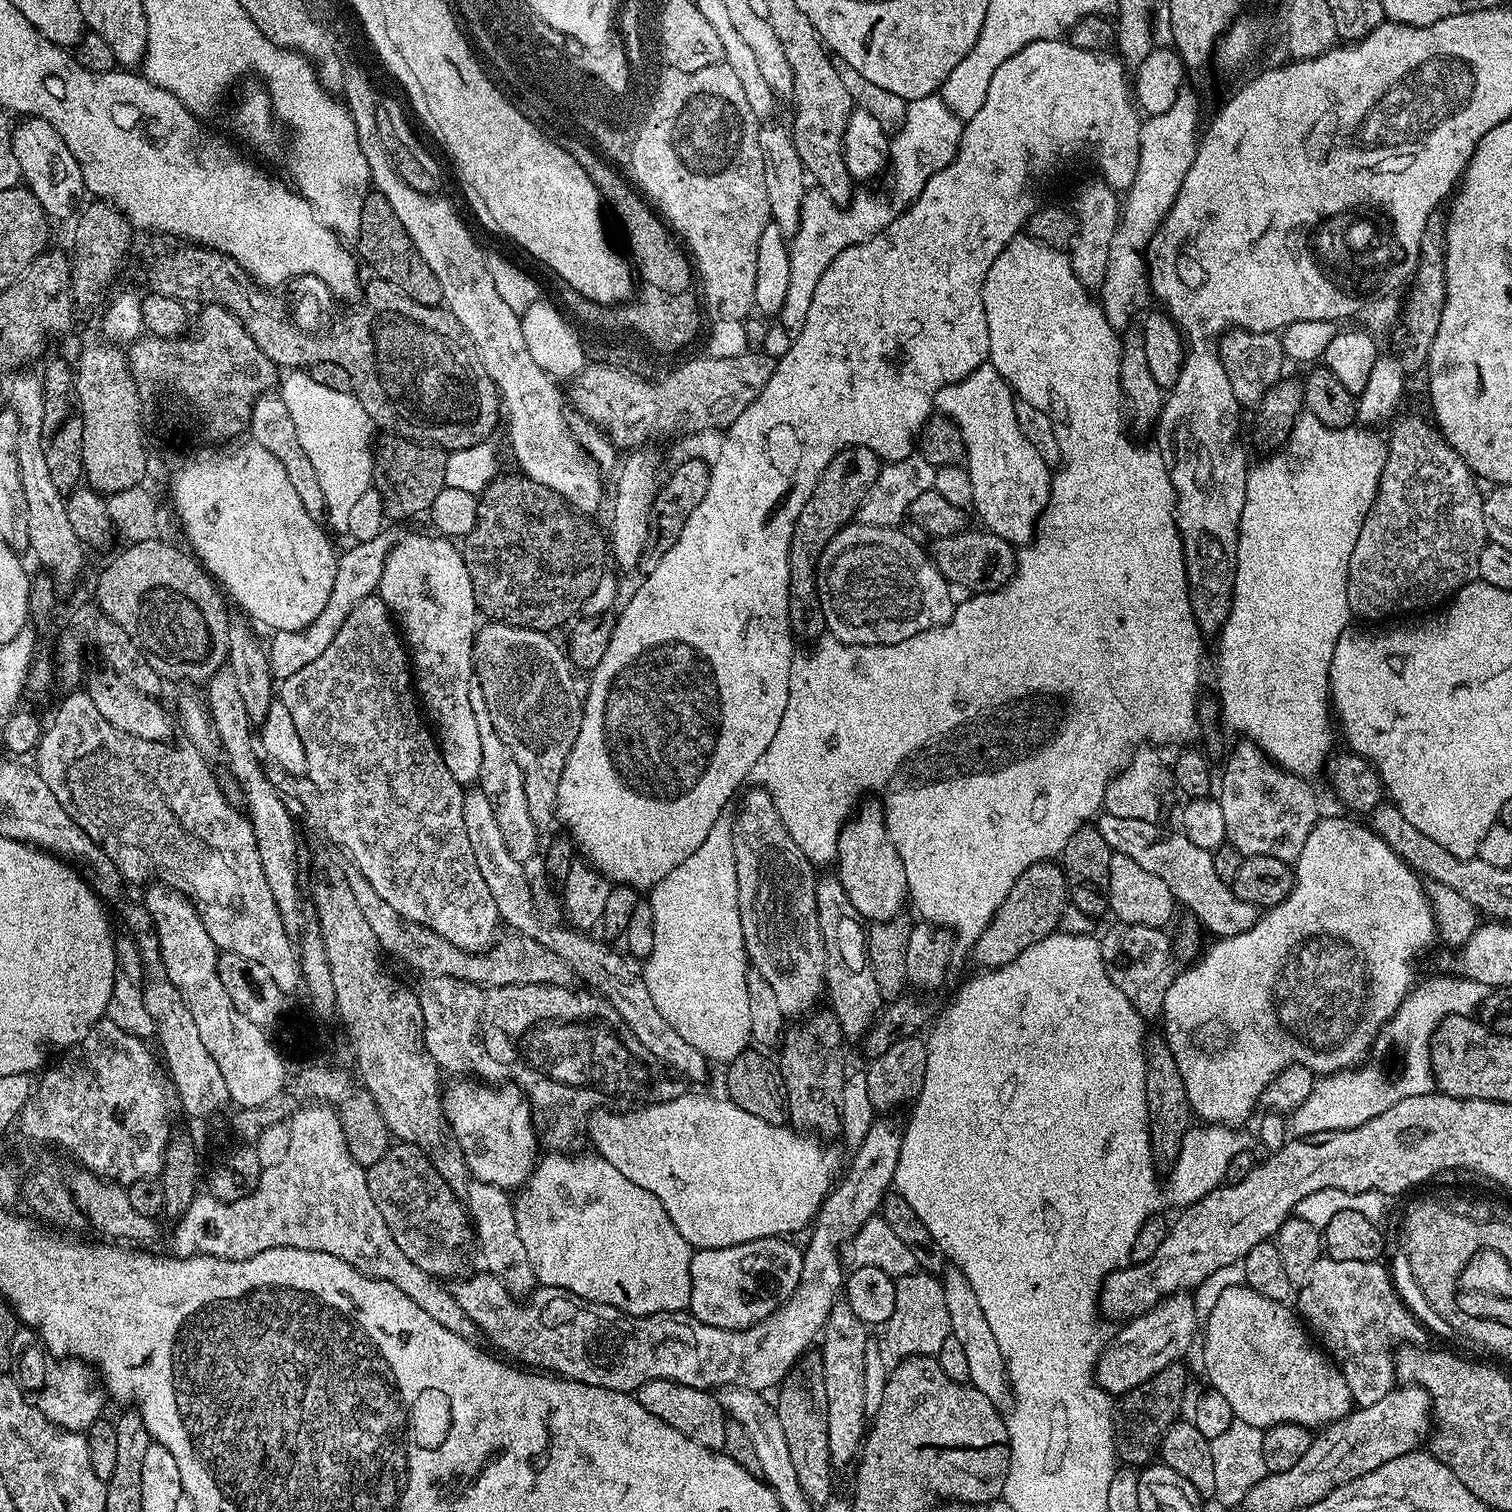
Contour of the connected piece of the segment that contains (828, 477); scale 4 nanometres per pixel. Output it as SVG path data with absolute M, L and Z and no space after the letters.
M853 446L844 448L826 466L818 478L802 514L794 522L794 534L788 551L790 562L790 582L788 583L788 617L792 623L793 633L797 637L812 636L816 638L825 631L826 617L822 614L816 589L816 566L820 553L848 524L853 523L857 508L863 496L870 490L871 484L878 478L882 461L874 450Z

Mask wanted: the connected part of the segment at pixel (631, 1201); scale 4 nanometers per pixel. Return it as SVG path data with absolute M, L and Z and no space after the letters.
M552 1150L547 1153L549 1156L541 1155L538 1163L532 1169L532 1175L528 1177L526 1186L519 1189L518 1195L514 1200L514 1207L516 1210L516 1233L518 1238L522 1238L522 1246L526 1246L526 1254L530 1258L530 1266L534 1266L534 1274L536 1275L537 1281L543 1286L558 1286L562 1290L570 1290L574 1294L578 1294L582 1298L587 1300L593 1300L599 1304L609 1304L614 1306L618 1310L623 1312L629 1312L635 1316L649 1316L655 1312L682 1312L688 1308L690 1302L690 1262L692 1261L692 1253L694 1251L691 1244L686 1242L686 1238L682 1238L682 1234L678 1234L678 1230L674 1226L674 1222L670 1222L670 1218L666 1214L666 1210L662 1206L662 1202L658 1202L658 1198L654 1194L650 1194L646 1190L642 1190L642 1186L634 1186L634 1182L630 1182L630 1178L622 1178L622 1174L618 1174L618 1170L614 1170L614 1166L610 1166L610 1162L606 1162L602 1157L595 1154L589 1154L589 1156L568 1156L572 1154L565 1154L560 1150Z

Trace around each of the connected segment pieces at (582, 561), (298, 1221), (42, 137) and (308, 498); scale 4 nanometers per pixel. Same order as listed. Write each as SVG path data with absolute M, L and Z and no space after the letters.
M515 475L489 479L483 492L479 493L477 520L473 529L463 537L462 555L470 574L474 602L489 621L551 633L552 628L567 625L577 615L575 612L587 605L598 582L606 574L606 536L603 531L600 533L594 521L588 520L592 518L574 514L563 497L534 483L526 475Z
M312 1102L307 1105L309 1108L301 1107L292 1113L287 1121L290 1130L290 1147L287 1153L282 1157L282 1162L277 1162L274 1166L263 1169L260 1173L260 1181L254 1191L246 1198L238 1198L234 1202L227 1204L218 1198L214 1198L211 1194L198 1194L193 1198L190 1208L175 1221L172 1232L172 1244L175 1255L177 1256L217 1256L223 1260L245 1260L254 1254L262 1254L262 1250L270 1250L271 1248L297 1248L298 1250L318 1250L326 1254L334 1254L334 1258L342 1258L342 1262L346 1262L350 1266L354 1266L362 1274L372 1276L376 1280L385 1280L394 1286L398 1286L398 1290L402 1290L402 1294L406 1294L414 1302L418 1302L418 1306L422 1306L422 1310L426 1310L426 1314L430 1314L430 1318L434 1318L434 1322L442 1322L442 1326L446 1326L446 1330L454 1330L454 1334L458 1334L462 1338L472 1340L477 1335L477 1328L474 1322L470 1322L470 1318L466 1318L466 1312L458 1306L458 1302L452 1297L451 1291L447 1287L443 1288L439 1279L433 1278L430 1274L426 1274L426 1270L418 1270L418 1266L414 1266L414 1262L410 1262L410 1258L406 1258L406 1254L402 1254L402 1250L398 1250L398 1242L394 1242L394 1234L390 1234L390 1230L386 1226L386 1222L382 1219L382 1214L378 1214L378 1206L374 1202L374 1198L370 1198L370 1186L368 1185L368 1174L366 1169L358 1162L354 1162L354 1158L350 1154L346 1146L346 1140L342 1134L342 1126L340 1125L340 1114L335 1107L329 1106L323 1102Z
M37 116L21 119L20 122L12 129L12 149L14 158L18 158L23 183L32 191L34 198L38 198L42 210L53 221L64 220L68 215L71 217L77 211L81 203L80 195L85 195L86 189L82 170L74 154L70 154L70 146L62 142L58 130L54 130L50 122L39 120Z
M278 394L256 397L252 402L252 412L248 416L247 431L251 439L258 442L258 446L266 446L266 450L270 450L270 454L274 454L278 462L282 462L282 470L286 470L290 483L298 493L298 498L302 498L302 506L306 506L306 514L310 514L310 518L315 520L327 521L326 498L322 494L322 486L318 483L318 474L315 473L310 458L306 458L306 450L302 450L298 442L294 421L290 419L290 410L286 410L284 399Z

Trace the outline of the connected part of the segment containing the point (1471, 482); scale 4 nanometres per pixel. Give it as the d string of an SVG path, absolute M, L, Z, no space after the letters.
M1408 416L1393 428L1386 447L1388 456L1384 459L1380 486L1372 509L1362 522L1358 542L1354 542L1354 554L1348 559L1347 602L1357 617L1388 616L1391 612L1412 612L1431 604L1443 605L1477 579L1478 554L1486 543L1481 485L1435 427L1429 424L1428 428L1426 421Z

